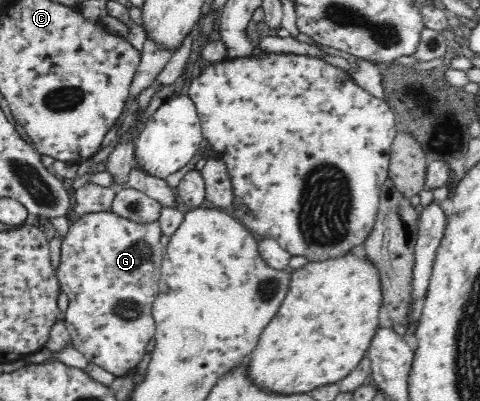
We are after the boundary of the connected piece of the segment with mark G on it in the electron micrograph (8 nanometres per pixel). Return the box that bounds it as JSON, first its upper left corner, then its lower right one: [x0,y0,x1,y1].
[56,210,165,376]

